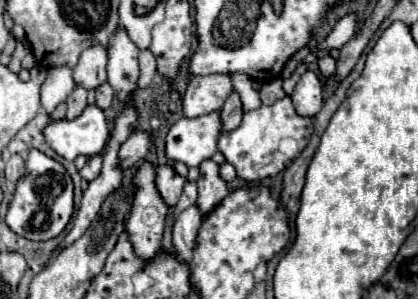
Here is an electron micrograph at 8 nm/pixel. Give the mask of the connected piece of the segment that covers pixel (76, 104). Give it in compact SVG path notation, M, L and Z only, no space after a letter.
M75 85L73 93L67 99L67 119L75 119L77 115L81 115L81 111L87 107L87 89L83 85Z

